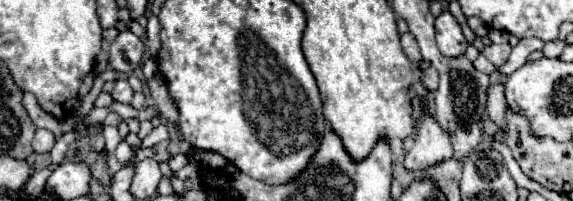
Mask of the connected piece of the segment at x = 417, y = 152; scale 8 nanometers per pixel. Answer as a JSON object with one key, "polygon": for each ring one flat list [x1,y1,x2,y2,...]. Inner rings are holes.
{"polygon":[[426,115,422,121,422,127,416,129,414,143,404,159,406,171,424,171,428,167,438,165,440,161,446,161,452,155,450,137,440,129,440,125]]}

